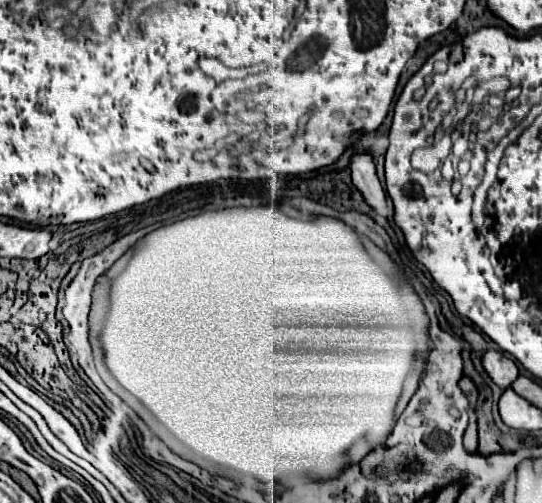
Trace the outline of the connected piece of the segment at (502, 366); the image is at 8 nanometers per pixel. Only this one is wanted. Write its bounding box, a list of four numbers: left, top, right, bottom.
[481,350,519,388]

